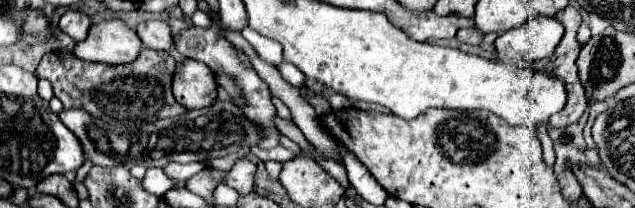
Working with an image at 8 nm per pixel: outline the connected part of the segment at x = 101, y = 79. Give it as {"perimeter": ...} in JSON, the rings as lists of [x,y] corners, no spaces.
{"perimeter":[[[143,48],[133,62],[119,66],[83,62],[77,60],[69,50],[49,52],[37,66],[37,76],[47,78],[53,84],[53,92],[65,108],[83,108],[107,124],[121,122],[129,126],[143,126],[147,122],[183,114],[185,108],[173,98],[171,92],[173,72],[173,56],[169,52],[149,48]]]}

